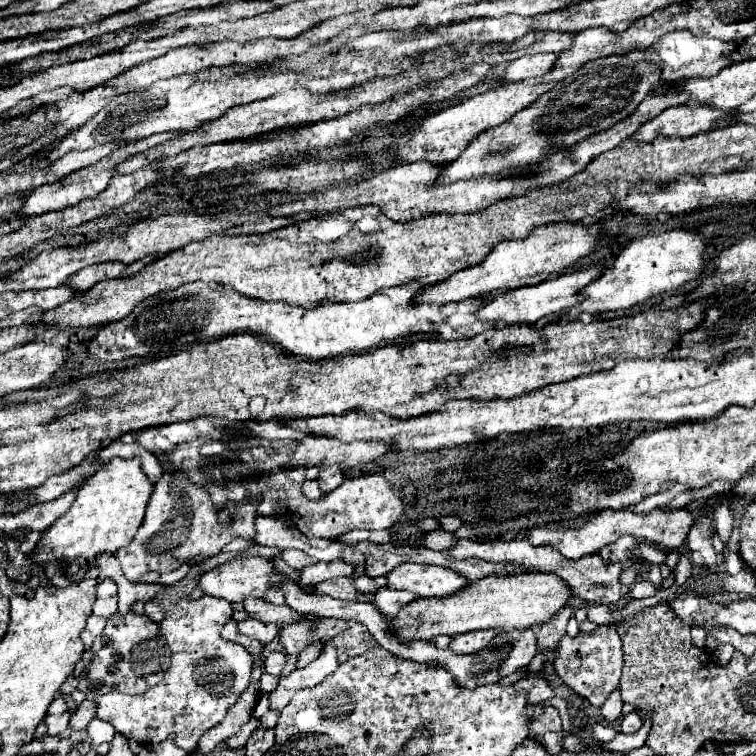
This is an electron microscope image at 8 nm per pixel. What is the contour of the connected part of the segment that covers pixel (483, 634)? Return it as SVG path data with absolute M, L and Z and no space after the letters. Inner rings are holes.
M470 631L464 633L460 637L454 637L448 645L448 649L456 651L456 653L478 653L480 649L484 649L494 637L498 635L498 631Z

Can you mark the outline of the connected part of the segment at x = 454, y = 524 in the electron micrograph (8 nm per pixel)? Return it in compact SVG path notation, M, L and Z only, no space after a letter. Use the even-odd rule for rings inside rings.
M437 517L439 522L439 529L446 531L446 532L454 532L459 527L462 526L462 520L458 517Z

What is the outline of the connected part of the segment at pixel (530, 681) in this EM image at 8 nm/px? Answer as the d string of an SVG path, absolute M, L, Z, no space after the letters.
M524 677L524 679L516 681L514 687L526 691L526 697L528 697L526 701L530 705L538 705L538 703L544 703L554 697L554 691L550 689L546 679L542 679L542 677Z

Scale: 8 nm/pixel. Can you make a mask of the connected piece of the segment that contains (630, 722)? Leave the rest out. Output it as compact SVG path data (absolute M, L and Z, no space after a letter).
M628 713L620 721L620 731L622 733L634 733L640 729L640 725L642 725L642 719L636 713Z

